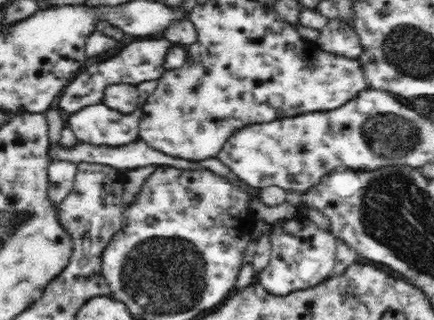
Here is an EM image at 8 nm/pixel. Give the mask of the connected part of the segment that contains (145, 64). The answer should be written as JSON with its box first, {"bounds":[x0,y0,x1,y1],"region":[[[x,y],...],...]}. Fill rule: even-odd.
{"bounds":[59,38,171,114],"region":[[[165,38],[138,39],[124,46],[114,57],[85,67],[69,82],[59,97],[60,109],[74,114],[87,106],[103,105],[105,89],[110,85],[129,84],[137,87],[146,81],[157,81],[165,73],[163,65],[171,45]]]}

